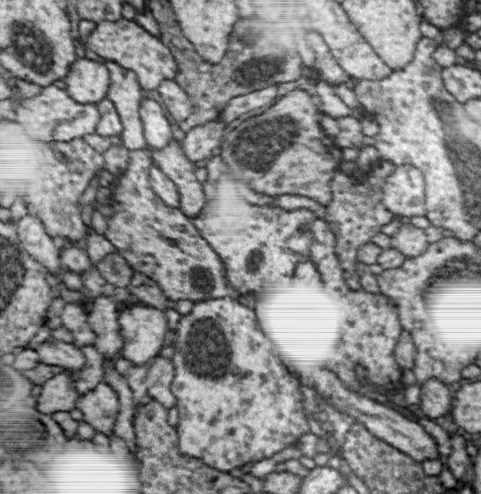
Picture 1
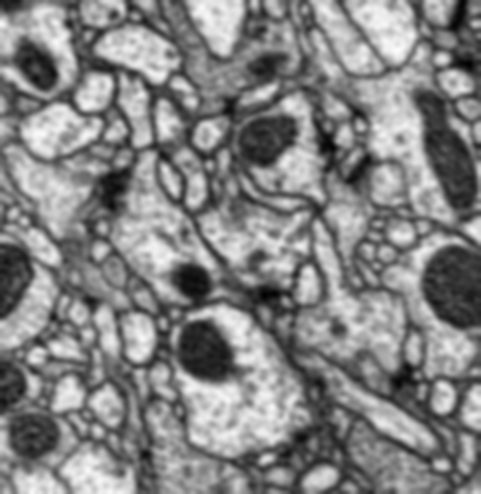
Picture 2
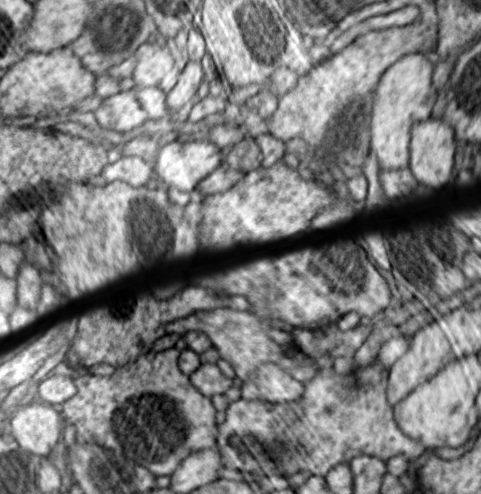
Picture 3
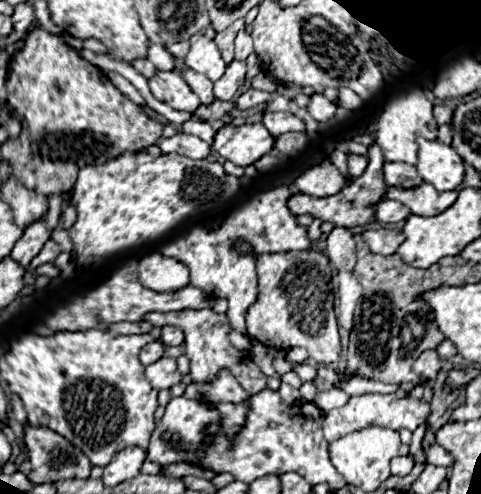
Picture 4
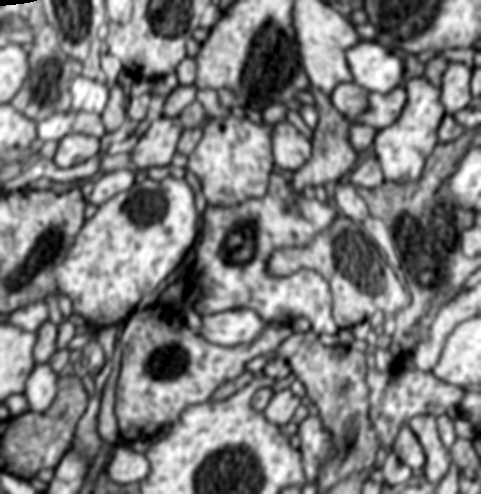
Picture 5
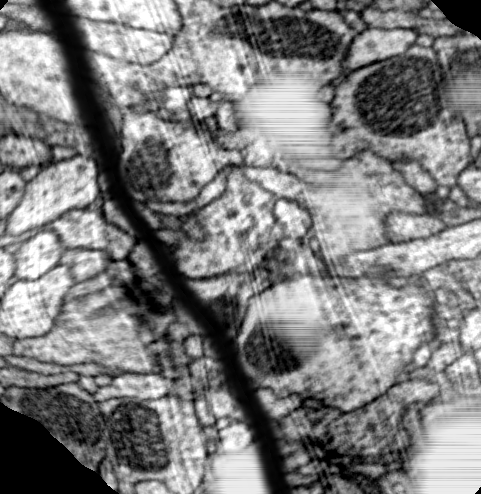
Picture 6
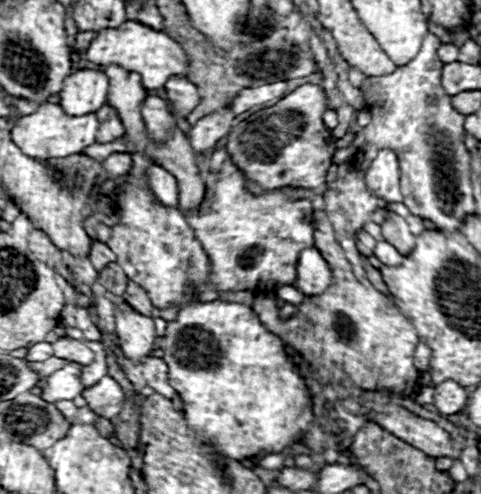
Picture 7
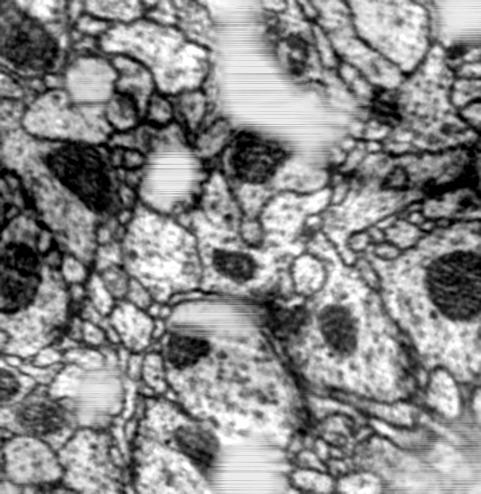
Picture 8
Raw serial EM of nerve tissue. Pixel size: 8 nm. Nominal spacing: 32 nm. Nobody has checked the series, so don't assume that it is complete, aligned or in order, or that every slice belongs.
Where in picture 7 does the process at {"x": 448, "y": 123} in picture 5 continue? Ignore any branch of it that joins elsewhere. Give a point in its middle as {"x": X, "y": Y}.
{"x": 148, "y": 14}

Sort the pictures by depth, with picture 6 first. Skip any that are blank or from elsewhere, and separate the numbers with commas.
6, 2, 1, 7, 3, 4, 8, 5

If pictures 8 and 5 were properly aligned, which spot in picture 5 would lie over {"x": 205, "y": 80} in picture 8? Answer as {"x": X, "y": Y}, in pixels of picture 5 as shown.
{"x": 392, "y": 182}

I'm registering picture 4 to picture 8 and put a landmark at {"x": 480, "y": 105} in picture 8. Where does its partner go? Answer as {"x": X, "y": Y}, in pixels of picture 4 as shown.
{"x": 276, "y": 493}

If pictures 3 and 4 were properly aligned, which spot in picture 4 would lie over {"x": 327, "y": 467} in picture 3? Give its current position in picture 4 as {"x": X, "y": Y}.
{"x": 254, "y": 477}

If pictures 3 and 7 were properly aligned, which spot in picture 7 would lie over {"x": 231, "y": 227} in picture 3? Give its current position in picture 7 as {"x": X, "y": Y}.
{"x": 175, "y": 277}

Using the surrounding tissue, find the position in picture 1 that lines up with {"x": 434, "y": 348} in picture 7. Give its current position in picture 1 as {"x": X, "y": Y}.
{"x": 416, "y": 342}

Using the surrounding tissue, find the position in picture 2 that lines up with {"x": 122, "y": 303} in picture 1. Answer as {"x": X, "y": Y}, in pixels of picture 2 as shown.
{"x": 118, "y": 304}

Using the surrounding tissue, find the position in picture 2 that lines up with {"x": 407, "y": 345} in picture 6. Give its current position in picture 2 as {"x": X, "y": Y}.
{"x": 267, "y": 442}

